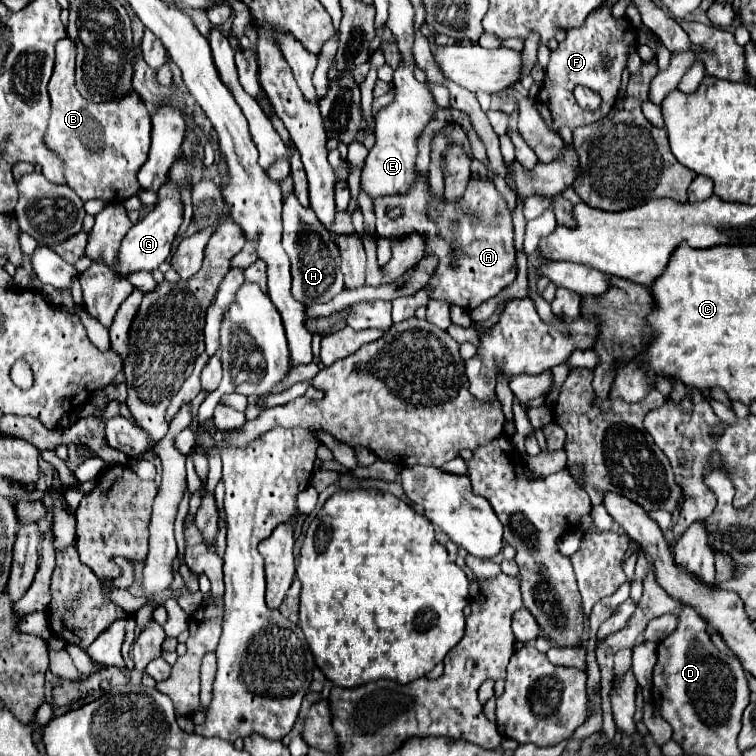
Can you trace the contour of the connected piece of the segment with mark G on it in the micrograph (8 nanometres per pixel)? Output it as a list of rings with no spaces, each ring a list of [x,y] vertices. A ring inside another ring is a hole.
[[[183,156],[179,162],[175,162],[175,166],[171,170],[171,182],[161,186],[161,190],[157,192],[159,202],[155,204],[155,208],[143,220],[139,220],[135,226],[131,226],[131,230],[125,234],[119,254],[117,254],[117,266],[111,268],[117,278],[129,278],[131,274],[135,274],[139,270],[155,272],[159,268],[159,264],[167,260],[175,234],[183,222],[183,202],[179,196],[177,182],[181,182],[183,178],[191,178],[191,170],[193,170],[193,164],[189,162],[187,156]]]

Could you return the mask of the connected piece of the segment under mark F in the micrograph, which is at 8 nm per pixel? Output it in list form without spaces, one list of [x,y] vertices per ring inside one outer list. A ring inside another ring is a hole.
[[[599,8],[595,12],[591,12],[587,16],[587,22],[579,28],[573,28],[567,32],[567,38],[559,44],[559,48],[551,54],[549,58],[549,64],[545,68],[545,80],[543,80],[543,88],[539,90],[537,94],[537,106],[543,108],[543,110],[537,110],[541,114],[541,118],[545,120],[547,128],[553,130],[553,132],[559,132],[563,126],[567,126],[569,130],[575,130],[579,126],[585,126],[585,124],[593,124],[597,120],[601,120],[603,116],[609,114],[611,106],[615,104],[615,98],[617,98],[617,92],[619,92],[619,86],[621,86],[621,72],[627,64],[627,50],[629,48],[635,48],[637,46],[637,34],[635,34],[635,28],[631,26],[631,22],[627,22],[625,18],[613,18],[611,16],[611,8]],[[603,58],[611,58],[611,70],[603,70]],[[577,84],[583,84],[583,86],[589,86],[591,90],[595,90],[601,98],[603,98],[603,104],[597,112],[585,112],[577,106],[575,102],[575,96],[573,96],[573,90]]]

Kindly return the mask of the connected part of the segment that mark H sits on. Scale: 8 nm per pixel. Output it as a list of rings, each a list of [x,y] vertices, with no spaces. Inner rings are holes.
[[[293,194],[287,196],[283,204],[283,248],[291,258],[291,274],[293,274],[293,294],[303,304],[323,304],[333,300],[345,286],[343,286],[343,272],[341,272],[341,254],[335,244],[331,232],[315,218],[311,208],[299,204]]]

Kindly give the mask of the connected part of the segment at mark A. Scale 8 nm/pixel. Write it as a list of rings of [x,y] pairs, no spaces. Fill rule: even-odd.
[[[415,170],[415,180],[405,194],[375,198],[373,204],[379,238],[403,240],[407,236],[419,234],[425,240],[425,256],[439,258],[439,264],[427,282],[429,298],[457,304],[463,310],[473,310],[481,302],[495,298],[517,278],[511,212],[491,180],[469,178],[465,194],[457,198],[457,204],[453,206],[453,202],[447,202],[443,196],[433,196],[429,182],[421,178],[419,170]],[[387,206],[403,206],[403,216],[391,220],[385,214]],[[451,220],[458,222],[458,230],[454,235],[449,230]]]

